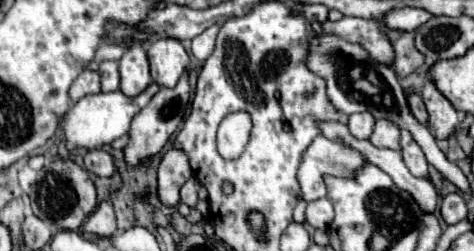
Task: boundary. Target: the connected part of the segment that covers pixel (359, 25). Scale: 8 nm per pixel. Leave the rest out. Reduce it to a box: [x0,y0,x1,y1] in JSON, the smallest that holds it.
[322,17,394,65]

